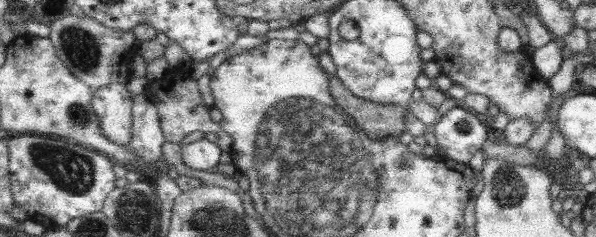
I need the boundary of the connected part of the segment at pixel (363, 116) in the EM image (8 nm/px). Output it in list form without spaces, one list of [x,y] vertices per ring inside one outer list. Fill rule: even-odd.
[[[336,74],[330,78],[330,90],[336,102],[369,133],[370,139],[381,141],[386,137],[399,137],[406,131],[406,106],[399,103],[385,105],[357,97]]]

